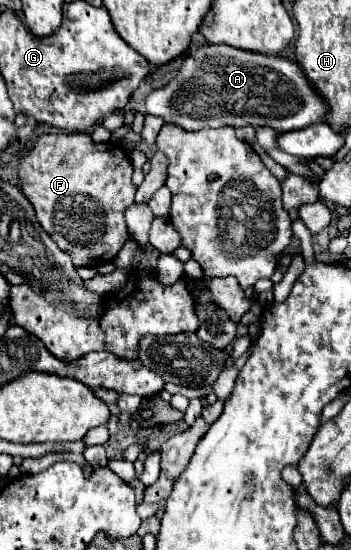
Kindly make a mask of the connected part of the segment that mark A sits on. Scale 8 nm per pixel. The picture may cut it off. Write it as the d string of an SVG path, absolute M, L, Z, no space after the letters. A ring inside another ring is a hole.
M202 43L188 51L182 59L176 75L160 89L152 91L146 97L146 111L150 115L158 115L164 123L178 125L186 131L198 131L208 127L244 127L244 125L268 125L276 131L294 131L308 127L312 123L320 123L326 113L326 105L310 87L308 79L296 67L296 61L286 59L282 55L256 55L254 51L244 51L236 47L228 47L226 43Z

